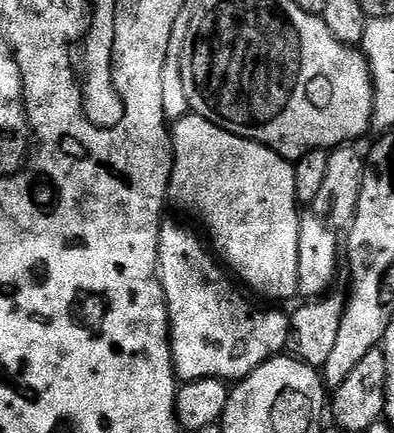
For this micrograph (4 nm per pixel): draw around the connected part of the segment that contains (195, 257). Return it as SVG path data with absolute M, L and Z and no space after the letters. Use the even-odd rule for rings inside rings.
M162 221L159 273L169 300L173 362L181 382L220 378L236 384L290 345L291 318L281 310L260 310L243 295L233 294L234 279L207 246L206 250L187 227Z

